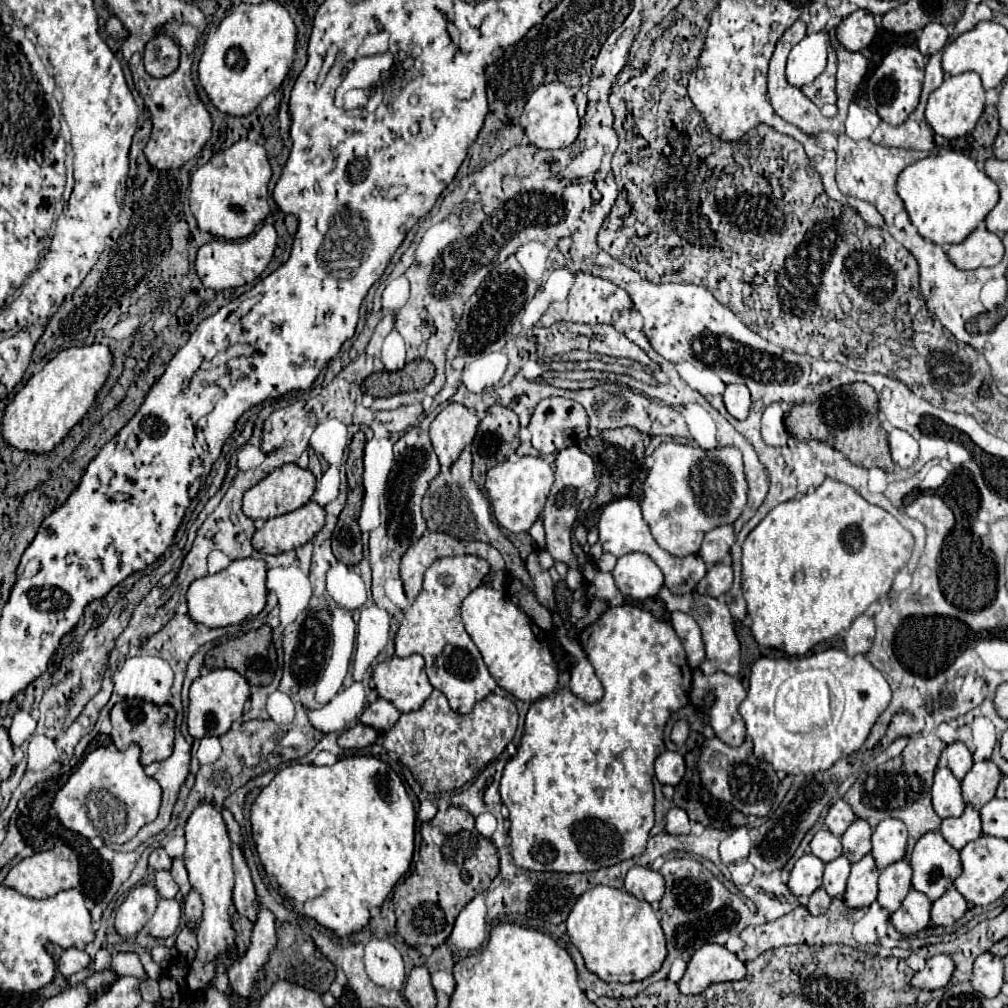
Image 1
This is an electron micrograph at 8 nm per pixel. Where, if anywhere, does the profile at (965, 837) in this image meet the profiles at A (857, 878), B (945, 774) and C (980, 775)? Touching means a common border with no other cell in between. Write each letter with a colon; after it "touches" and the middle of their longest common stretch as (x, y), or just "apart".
A: apart
B: touches (956, 816)
C: touches (972, 806)

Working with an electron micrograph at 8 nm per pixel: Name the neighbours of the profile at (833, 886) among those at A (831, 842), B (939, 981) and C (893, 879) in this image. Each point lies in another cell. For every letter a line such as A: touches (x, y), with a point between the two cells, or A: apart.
A: touches (833, 859)
B: apart
C: apart

